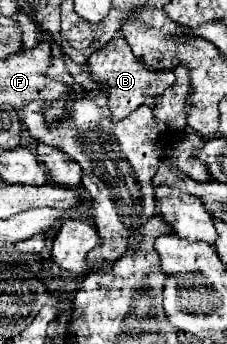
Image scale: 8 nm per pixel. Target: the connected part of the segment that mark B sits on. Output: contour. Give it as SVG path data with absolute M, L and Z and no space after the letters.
M120 38L110 40L108 46L104 46L100 52L94 52L88 58L88 66L90 66L92 80L100 84L104 94L108 94L108 108L112 112L110 116L112 122L126 118L132 110L146 104L148 98L162 96L164 90L174 84L174 72L152 72L144 68L136 58L132 58L132 50Z

